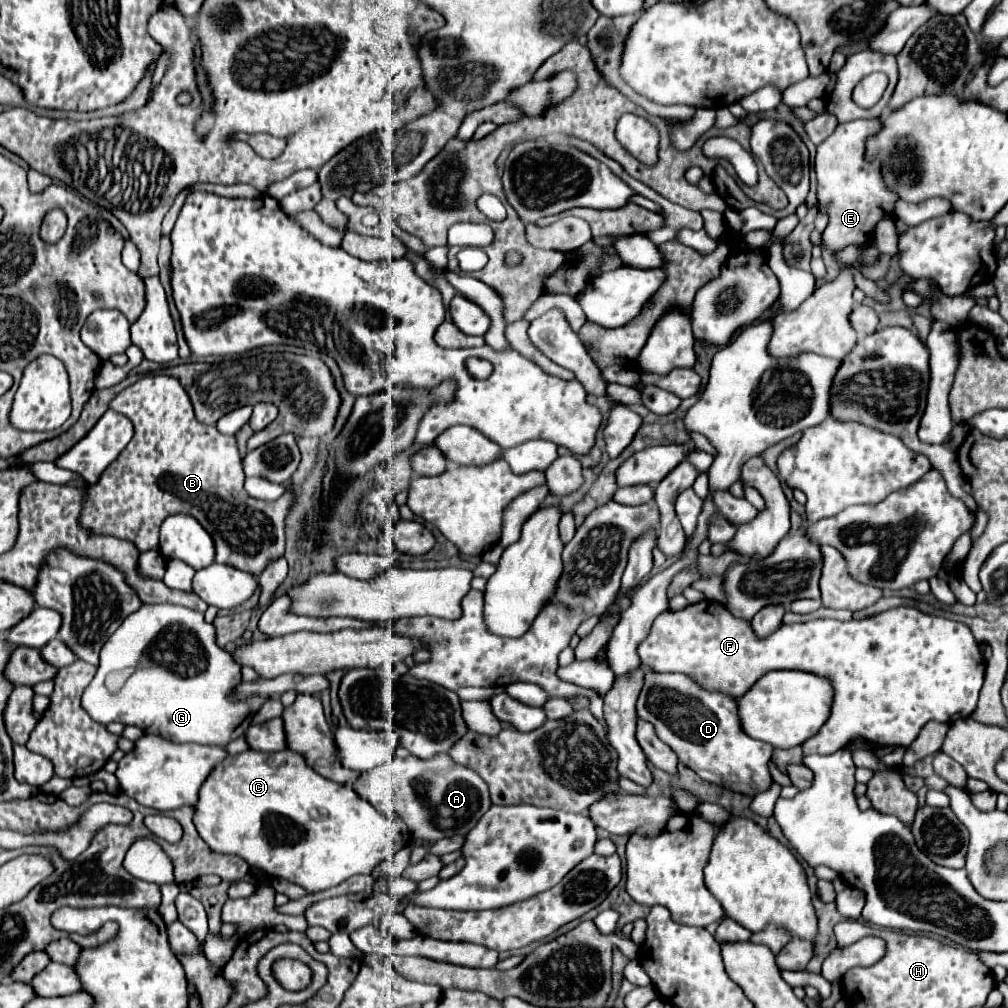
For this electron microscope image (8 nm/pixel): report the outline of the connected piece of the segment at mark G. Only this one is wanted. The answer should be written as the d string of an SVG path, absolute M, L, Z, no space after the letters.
M151 604L151 606L141 606L137 612L129 614L123 624L113 632L113 636L103 644L101 648L101 660L99 660L99 668L97 668L97 674L95 678L91 680L91 684L85 688L83 696L81 696L81 706L87 710L87 714L101 722L101 724L109 724L109 722L121 722L125 726L137 726L141 728L145 734L159 734L161 738L167 738L171 742L177 742L177 744L187 744L187 742L193 742L193 744L217 744L217 746L225 746L227 742L243 736L243 732L249 728L251 724L251 718L253 714L269 700L269 698L261 698L261 696L249 696L249 698L235 698L235 688L241 684L241 668L231 660L231 662L215 662L213 658L221 658L225 650L221 650L217 644L215 644L215 628L213 624L207 624L203 620L203 614L201 612L195 612L195 610L189 610L185 606L175 606L175 604Z

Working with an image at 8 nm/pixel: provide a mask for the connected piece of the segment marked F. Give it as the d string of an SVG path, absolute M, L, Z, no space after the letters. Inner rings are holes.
M701 600L677 612L661 612L637 652L643 668L655 672L681 672L701 688L733 698L745 694L753 682L771 670L805 670L827 678L833 686L831 714L823 728L811 740L803 742L805 756L833 754L845 748L855 736L863 736L875 746L895 744L907 748L929 720L951 724L971 716L985 674L981 648L965 624L941 616L927 616L915 608L891 608L883 614L849 622L811 620L805 624L781 624L773 634L759 638L745 618L735 618L715 600Z

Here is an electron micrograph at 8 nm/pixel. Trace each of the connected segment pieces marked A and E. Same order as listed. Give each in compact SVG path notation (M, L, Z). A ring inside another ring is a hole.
M439 754L431 760L419 760L415 756L401 760L395 756L391 762L359 774L347 786L385 816L401 818L415 838L429 844L451 834L465 836L483 812L491 808L487 784L473 770L455 766L449 754Z
M855 120L839 124L835 132L817 146L815 156L815 174L817 174L817 198L821 210L829 214L829 224L823 232L823 244L833 250L841 250L849 244L869 244L873 238L873 228L881 218L891 218L895 194L883 186L879 166L867 164L863 160L865 140L875 134L881 126L881 120Z

